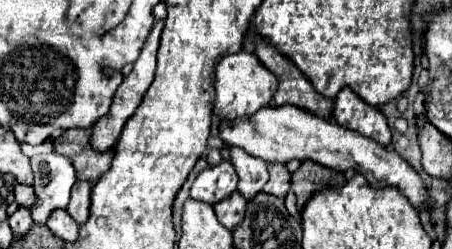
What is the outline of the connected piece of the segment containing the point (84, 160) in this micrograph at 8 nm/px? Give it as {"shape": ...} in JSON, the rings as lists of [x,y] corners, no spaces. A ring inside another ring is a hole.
{"shape":[[[81,129],[63,131],[63,135],[55,139],[55,151],[71,159],[79,181],[95,183],[105,171],[109,171],[113,151],[107,151],[107,153],[93,151],[89,143],[89,135],[91,135],[91,129],[89,131],[81,131]]]}

